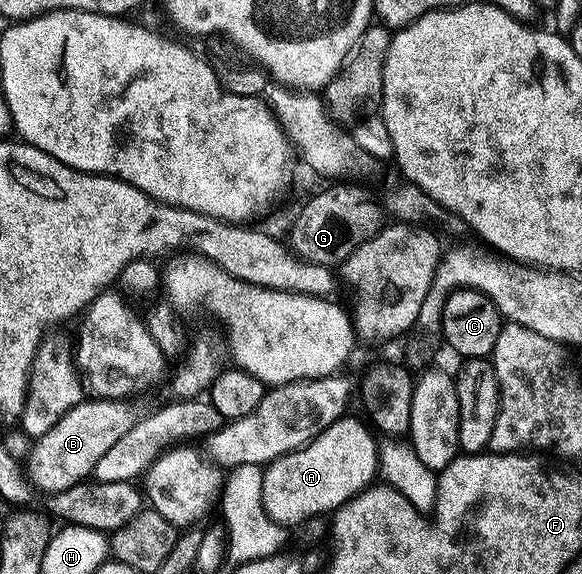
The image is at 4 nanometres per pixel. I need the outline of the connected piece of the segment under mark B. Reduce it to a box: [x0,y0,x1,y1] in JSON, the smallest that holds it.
[25,398,141,494]

